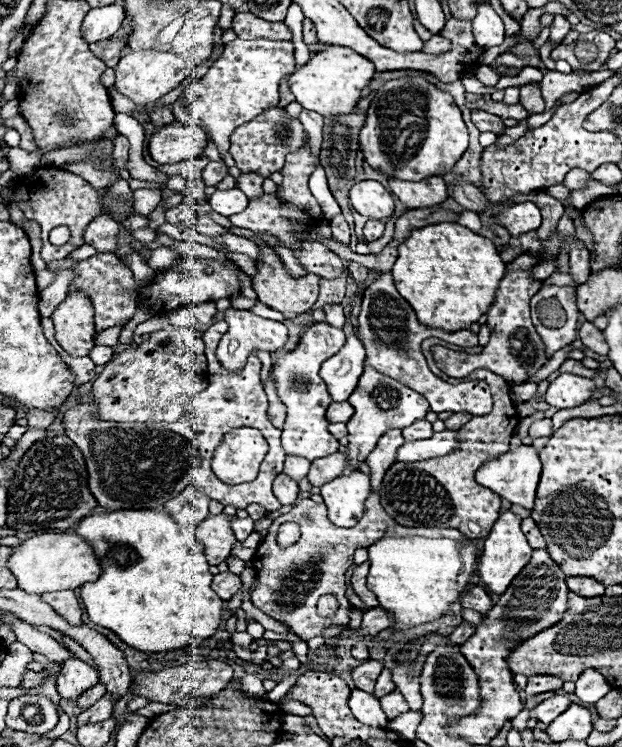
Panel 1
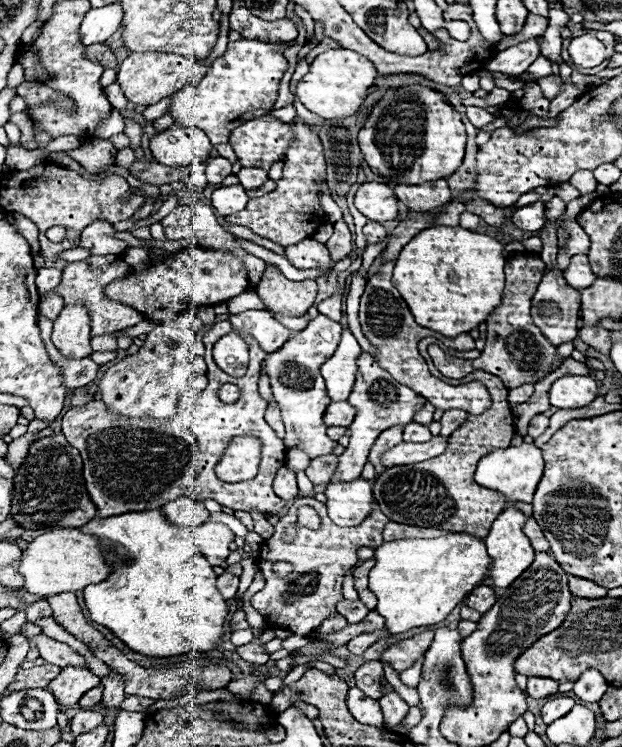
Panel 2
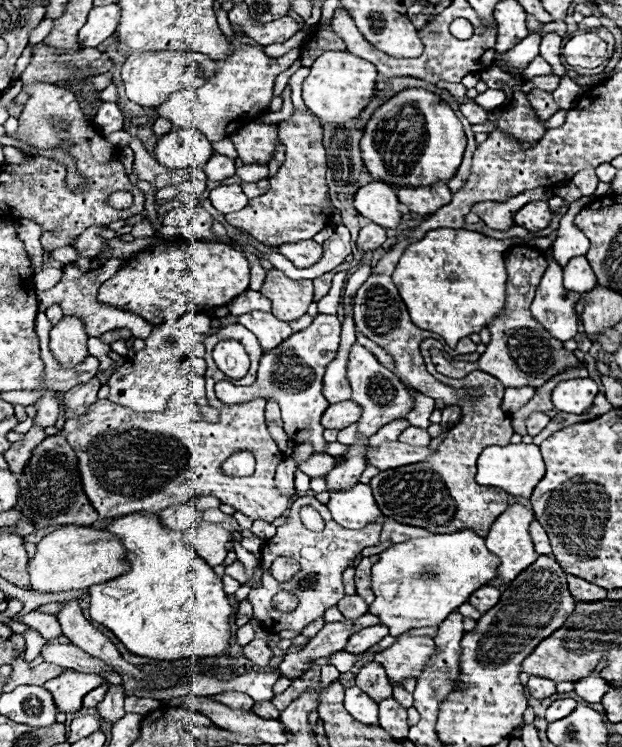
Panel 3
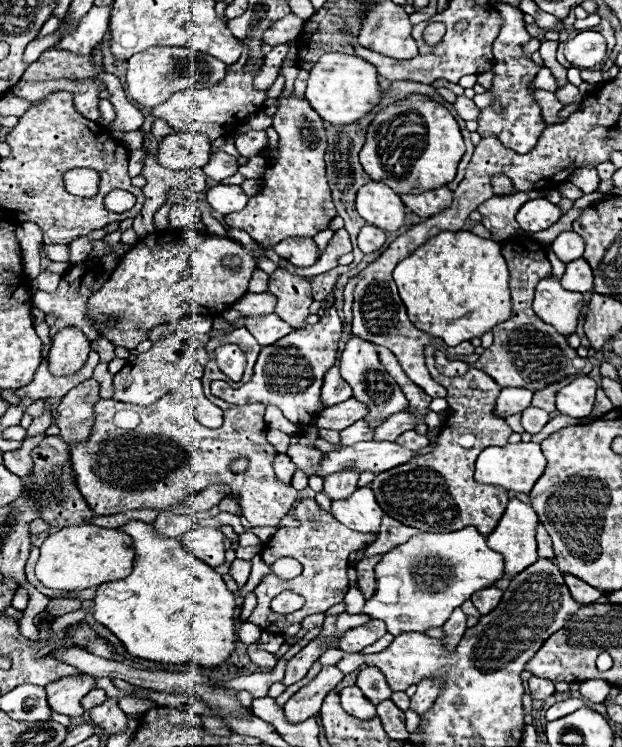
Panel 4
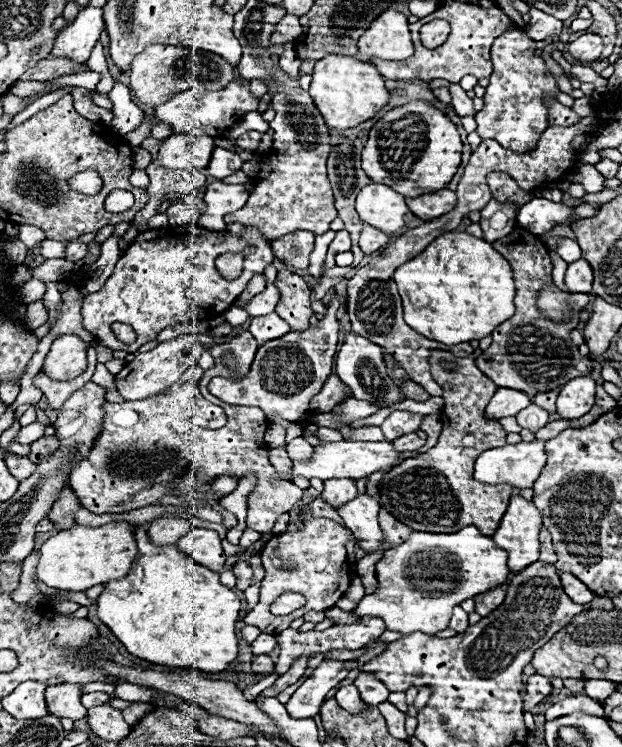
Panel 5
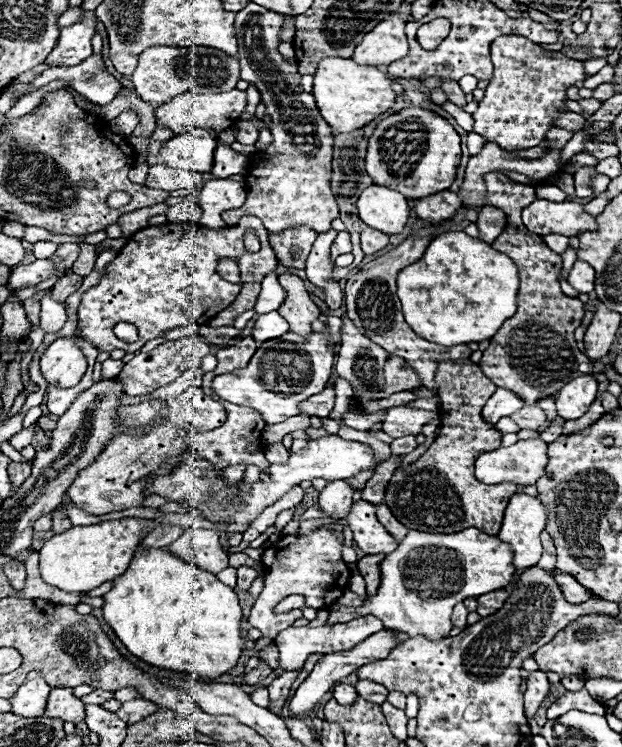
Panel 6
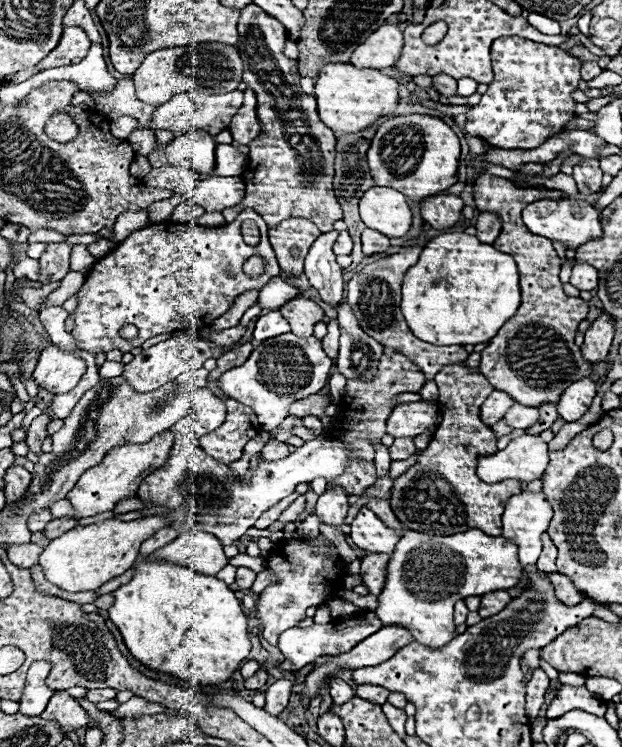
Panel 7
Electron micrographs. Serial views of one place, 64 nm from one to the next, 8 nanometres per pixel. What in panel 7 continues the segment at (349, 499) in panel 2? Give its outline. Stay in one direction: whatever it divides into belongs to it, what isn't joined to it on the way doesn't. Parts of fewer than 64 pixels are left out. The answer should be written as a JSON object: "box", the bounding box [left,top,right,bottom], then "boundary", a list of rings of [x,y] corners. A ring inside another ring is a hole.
{"box":[350,506,400,554],"boundary":[[[362,506],[350,524],[352,542],[372,554],[392,554],[400,536],[390,530],[370,508]]]}

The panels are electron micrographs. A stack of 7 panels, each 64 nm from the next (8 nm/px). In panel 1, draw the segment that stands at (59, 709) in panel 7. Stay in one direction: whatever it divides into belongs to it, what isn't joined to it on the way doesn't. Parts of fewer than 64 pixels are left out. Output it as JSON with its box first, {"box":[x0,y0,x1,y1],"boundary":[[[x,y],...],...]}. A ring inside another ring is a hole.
{"box":[58,654,98,700],"boundary":[[[76,654],[62,662],[62,674],[58,676],[58,694],[66,700],[76,700],[84,690],[98,684],[96,668],[88,666]]]}

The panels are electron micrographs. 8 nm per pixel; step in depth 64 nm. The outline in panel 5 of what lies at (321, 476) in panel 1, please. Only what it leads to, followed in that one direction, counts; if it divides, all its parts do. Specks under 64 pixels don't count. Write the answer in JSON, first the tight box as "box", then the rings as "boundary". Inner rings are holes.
{"box":[286,436,314,462],"boundary":[[[298,436],[298,438],[294,438],[292,442],[286,444],[286,452],[288,452],[288,456],[290,456],[294,462],[296,462],[296,460],[304,462],[304,460],[308,460],[308,456],[314,454],[314,446],[310,446],[306,438]]]}

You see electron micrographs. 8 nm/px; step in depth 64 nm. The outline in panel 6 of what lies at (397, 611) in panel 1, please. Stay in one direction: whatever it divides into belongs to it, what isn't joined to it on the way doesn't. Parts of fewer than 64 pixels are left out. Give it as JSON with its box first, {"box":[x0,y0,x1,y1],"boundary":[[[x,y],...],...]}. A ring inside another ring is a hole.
{"box":[326,528,516,640],"boundary":[[[466,528],[458,534],[428,534],[428,532],[410,530],[408,536],[398,544],[398,548],[380,562],[382,582],[378,586],[378,592],[374,596],[370,596],[368,600],[364,600],[362,606],[332,605],[330,611],[333,614],[329,615],[326,624],[344,623],[366,616],[366,614],[372,614],[384,622],[384,628],[392,628],[396,632],[406,632],[408,636],[422,634],[428,640],[442,640],[452,630],[450,616],[452,616],[452,608],[458,602],[508,586],[512,582],[514,572],[516,572],[516,568],[512,566],[512,548],[508,544],[502,544],[496,536],[488,536],[488,534],[480,532],[478,528]]]}

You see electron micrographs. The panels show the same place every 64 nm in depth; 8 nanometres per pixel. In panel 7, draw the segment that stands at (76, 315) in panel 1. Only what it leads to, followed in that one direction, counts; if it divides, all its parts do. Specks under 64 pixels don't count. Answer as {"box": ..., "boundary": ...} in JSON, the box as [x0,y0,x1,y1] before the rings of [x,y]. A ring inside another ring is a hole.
{"box":[34,344,84,394],"boundary":[[[50,344],[38,360],[38,366],[34,370],[34,380],[50,394],[70,392],[80,376],[84,374],[84,360],[80,360],[74,352],[64,352],[58,346]]]}

